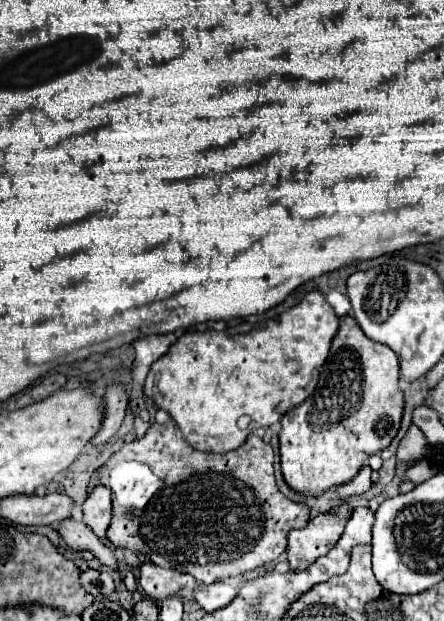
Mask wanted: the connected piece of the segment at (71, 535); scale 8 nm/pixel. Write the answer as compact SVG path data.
M67 519L57 525L59 535L65 539L65 543L75 551L91 551L103 565L117 569L117 559L113 551L83 523L75 519Z

